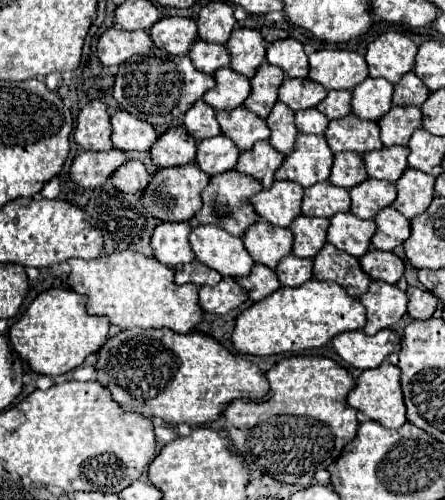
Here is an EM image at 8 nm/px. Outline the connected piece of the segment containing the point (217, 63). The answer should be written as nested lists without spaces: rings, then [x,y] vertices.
[[[198,39],[190,47],[188,55],[190,55],[194,67],[202,73],[214,73],[214,71],[230,65],[230,55],[228,55],[226,45],[212,45],[212,43]]]

